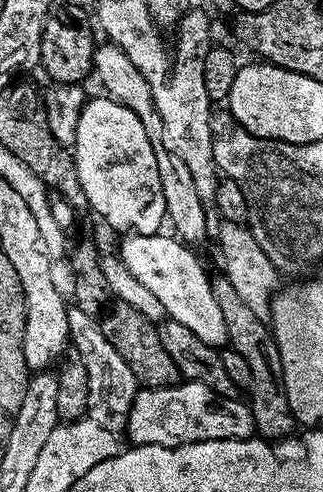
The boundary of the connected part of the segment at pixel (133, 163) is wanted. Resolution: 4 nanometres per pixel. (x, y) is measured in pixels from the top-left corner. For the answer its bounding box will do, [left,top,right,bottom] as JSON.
[74,95,166,235]

